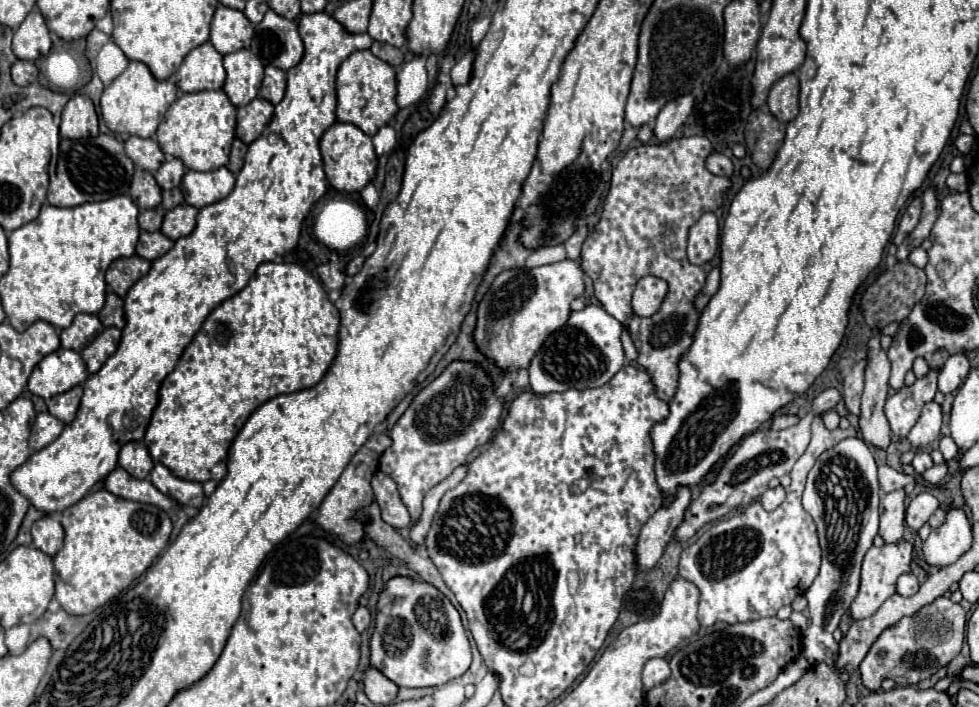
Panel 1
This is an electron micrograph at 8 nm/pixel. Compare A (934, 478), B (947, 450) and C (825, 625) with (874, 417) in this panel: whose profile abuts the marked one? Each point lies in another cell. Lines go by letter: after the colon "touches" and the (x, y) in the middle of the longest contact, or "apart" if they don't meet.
A: apart
B: apart
C: touches (863, 439)

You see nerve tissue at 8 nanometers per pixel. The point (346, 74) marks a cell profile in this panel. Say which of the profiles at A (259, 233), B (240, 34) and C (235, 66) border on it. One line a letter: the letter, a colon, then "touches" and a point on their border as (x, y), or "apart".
A: touches (335, 79)
B: apart
C: apart

